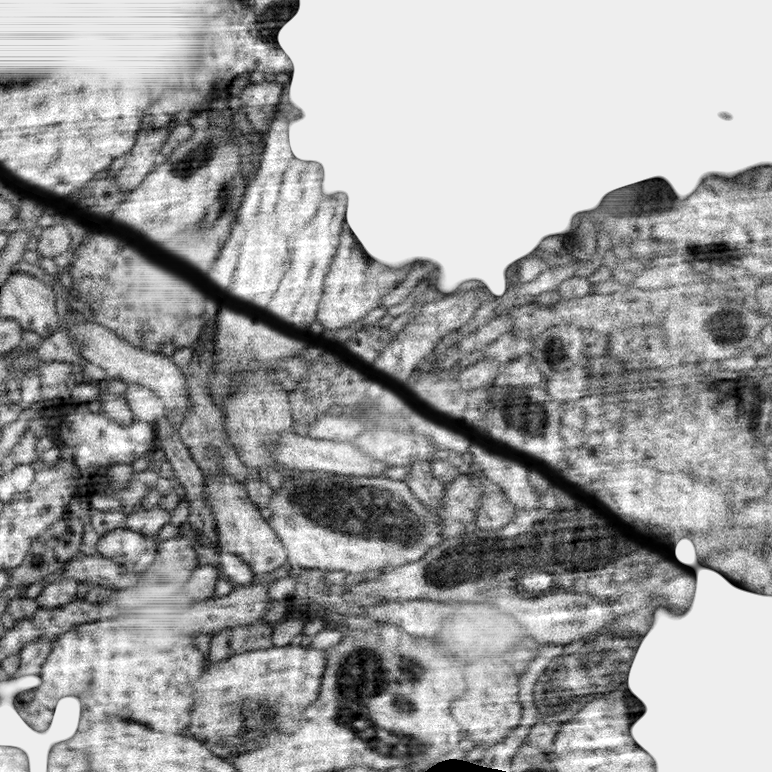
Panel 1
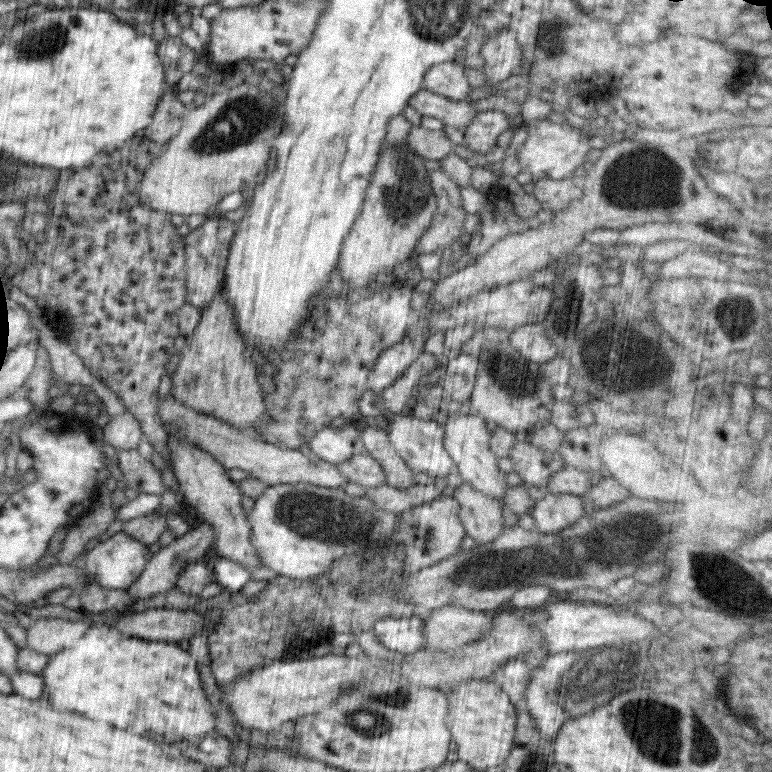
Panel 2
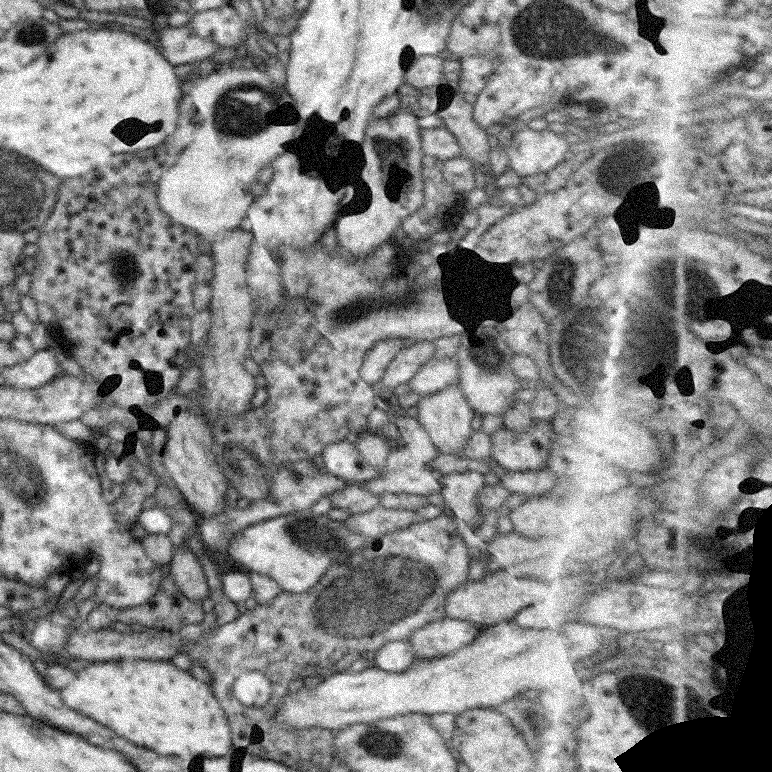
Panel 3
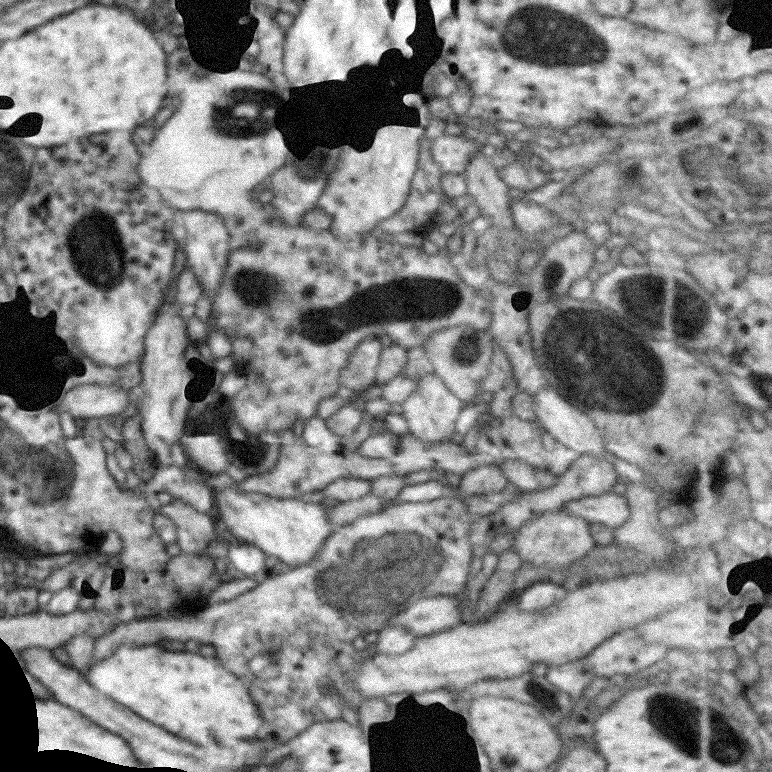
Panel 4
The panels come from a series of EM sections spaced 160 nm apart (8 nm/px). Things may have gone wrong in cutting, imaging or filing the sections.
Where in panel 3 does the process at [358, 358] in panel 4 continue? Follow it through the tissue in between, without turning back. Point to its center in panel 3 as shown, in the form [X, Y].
[375, 366]

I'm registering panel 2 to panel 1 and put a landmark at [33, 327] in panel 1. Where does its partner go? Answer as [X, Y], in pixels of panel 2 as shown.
[20, 350]

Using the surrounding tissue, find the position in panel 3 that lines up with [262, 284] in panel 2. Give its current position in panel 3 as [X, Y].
[268, 304]

